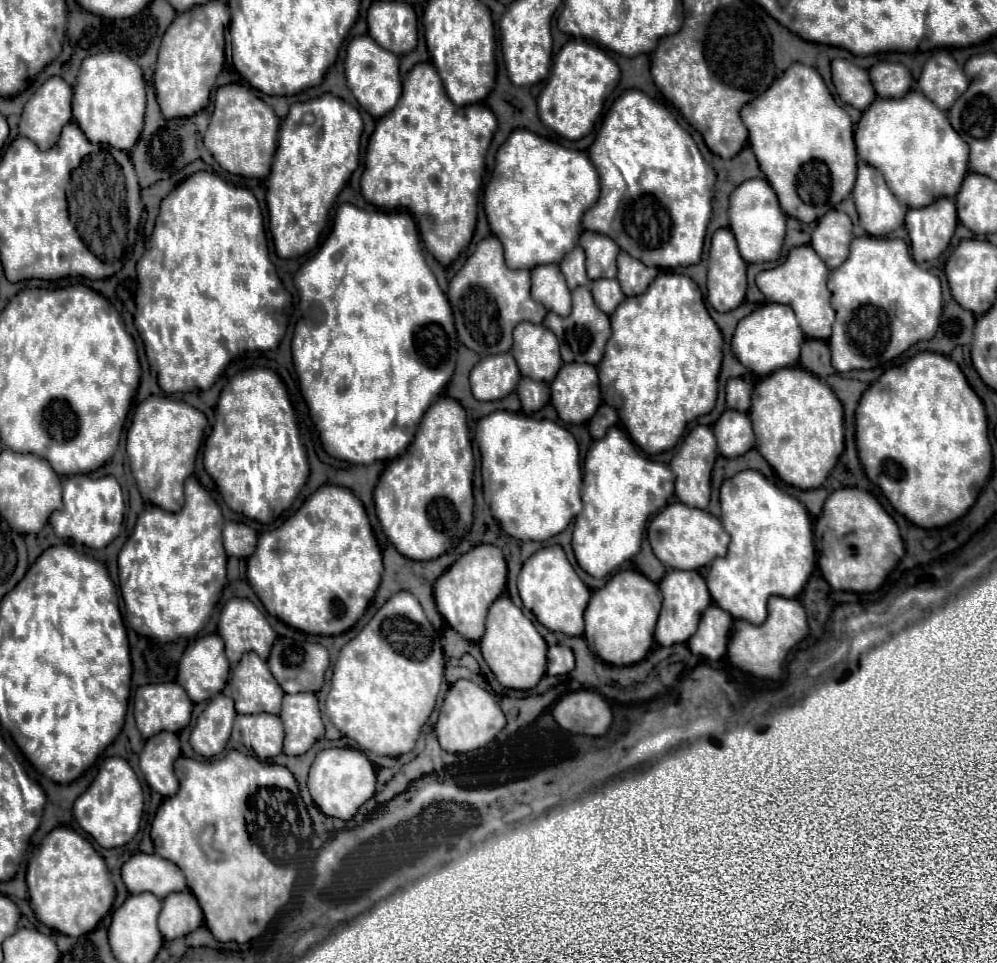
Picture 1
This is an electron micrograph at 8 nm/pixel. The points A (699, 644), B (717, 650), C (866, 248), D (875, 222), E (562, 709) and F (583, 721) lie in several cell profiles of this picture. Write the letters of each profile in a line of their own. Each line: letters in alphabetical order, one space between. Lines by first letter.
A B
C
D
E F

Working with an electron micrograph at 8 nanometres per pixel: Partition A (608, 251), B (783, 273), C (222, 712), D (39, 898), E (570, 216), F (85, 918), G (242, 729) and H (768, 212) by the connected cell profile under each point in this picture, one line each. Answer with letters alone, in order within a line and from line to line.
A
B
C
D F
E
G
H

